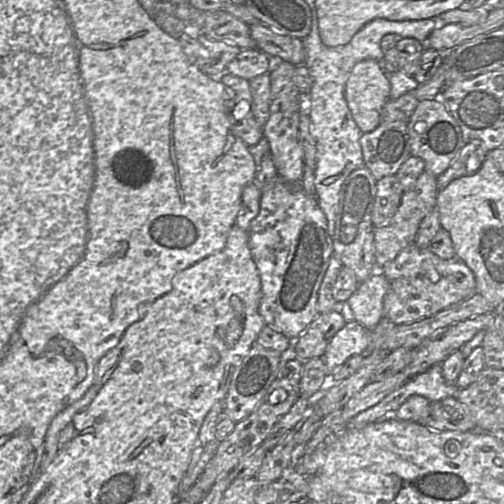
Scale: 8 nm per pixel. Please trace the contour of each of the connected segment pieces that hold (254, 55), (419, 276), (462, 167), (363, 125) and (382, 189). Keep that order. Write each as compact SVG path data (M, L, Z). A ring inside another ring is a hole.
M257 48L243 49L228 64L225 72L250 81L257 76L268 73L272 69L273 65L278 61L283 60L270 58Z
M411 244L404 248L394 260L380 270L389 282L383 299L383 320L397 325L412 323L435 315L477 293L473 272L461 260L444 260L433 254L430 248L419 248Z
M479 140L465 144L450 167L437 177L438 192L447 187L453 180L470 176L478 172L486 158L487 151Z
M362 60L353 67L346 82L345 99L362 133L371 132L380 124L390 90L387 73L375 60Z
M396 175L376 181L376 196L372 210L374 228L388 224L400 205L402 194L403 189Z

